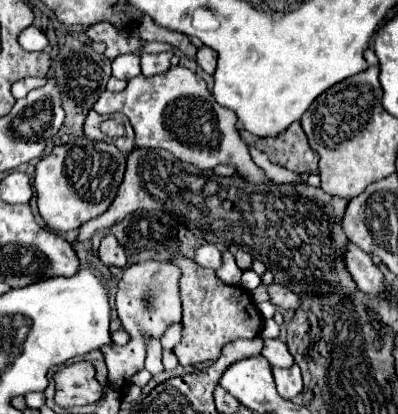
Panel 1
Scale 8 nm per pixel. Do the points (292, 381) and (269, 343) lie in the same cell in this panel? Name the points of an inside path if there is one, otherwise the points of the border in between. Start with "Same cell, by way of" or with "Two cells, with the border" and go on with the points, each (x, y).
Two cells, with the border (272, 367), (286, 369), (291, 368), (295, 363)

